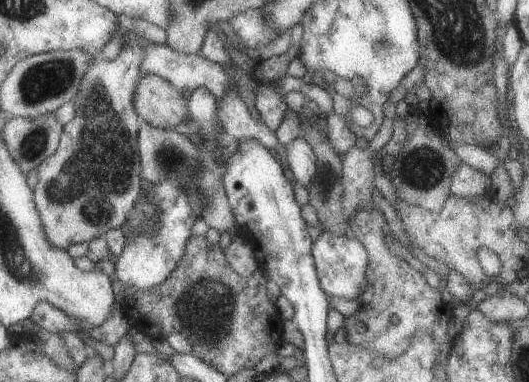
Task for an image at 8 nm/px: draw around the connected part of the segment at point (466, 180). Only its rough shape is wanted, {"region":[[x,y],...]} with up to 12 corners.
{"region":[[462,162],[451,194],[468,200],[490,192],[489,177]]}

